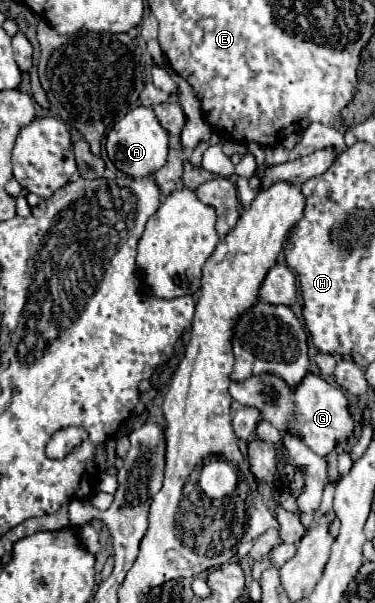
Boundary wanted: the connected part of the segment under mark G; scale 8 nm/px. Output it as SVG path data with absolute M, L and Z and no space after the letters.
M261 374L247 378L245 382L233 382L229 394L241 406L255 406L261 410L263 418L271 422L279 432L291 432L305 440L305 444L319 456L327 456L341 442L355 438L357 420L347 408L347 398L341 388L327 384L315 374L307 374L297 388L289 388L281 378Z

